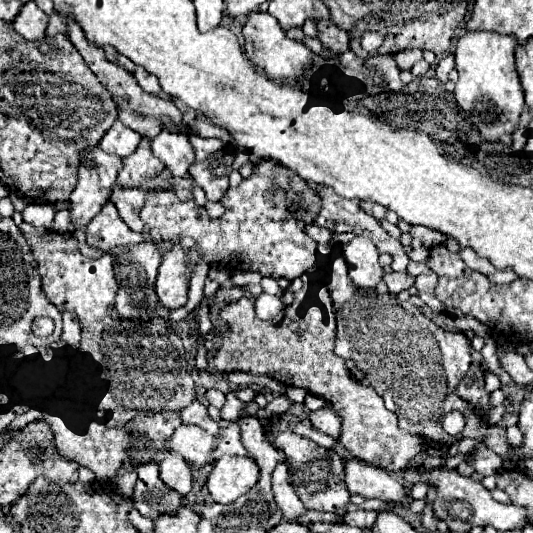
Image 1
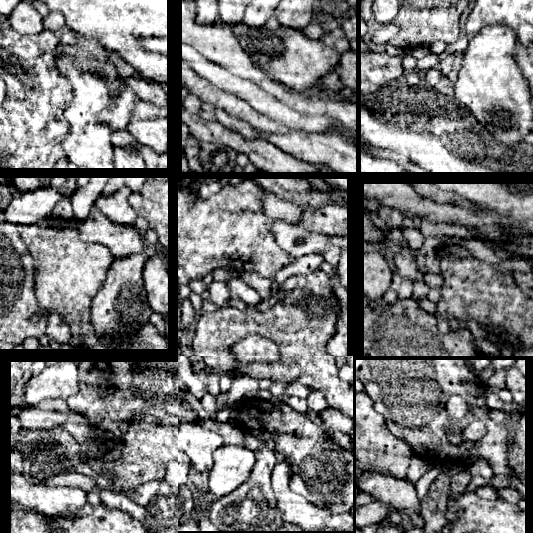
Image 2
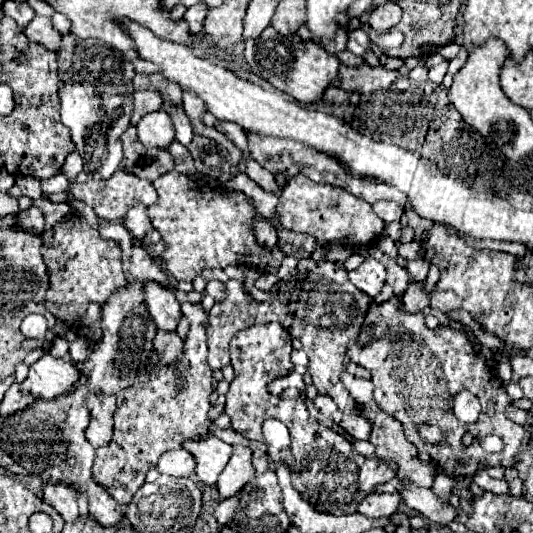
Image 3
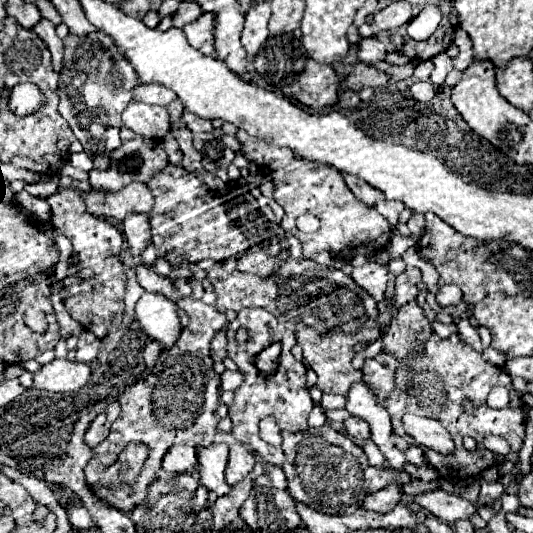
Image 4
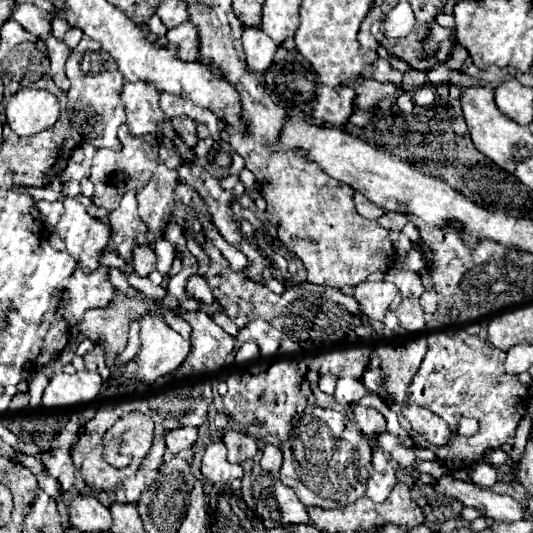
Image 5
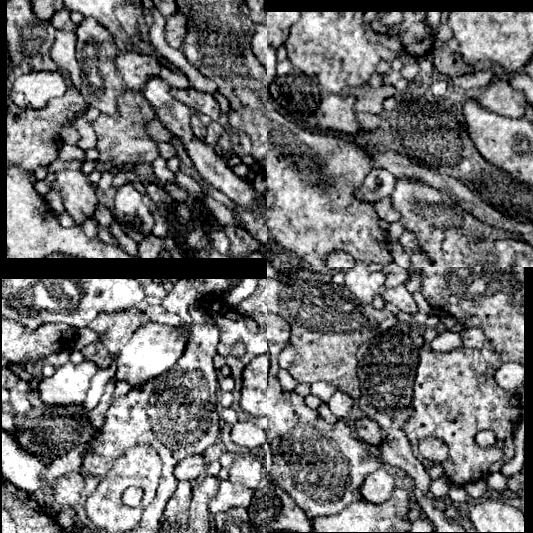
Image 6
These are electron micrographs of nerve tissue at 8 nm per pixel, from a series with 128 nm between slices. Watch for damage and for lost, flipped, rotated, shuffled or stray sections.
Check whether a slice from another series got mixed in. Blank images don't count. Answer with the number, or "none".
none

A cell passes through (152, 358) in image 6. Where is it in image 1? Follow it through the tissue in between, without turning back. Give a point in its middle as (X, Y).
(172, 278)

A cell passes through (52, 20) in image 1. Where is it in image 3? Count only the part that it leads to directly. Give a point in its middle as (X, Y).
(96, 86)

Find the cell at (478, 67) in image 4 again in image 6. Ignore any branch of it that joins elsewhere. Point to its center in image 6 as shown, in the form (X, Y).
(513, 144)

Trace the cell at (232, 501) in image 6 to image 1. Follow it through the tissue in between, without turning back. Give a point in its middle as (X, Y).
(192, 442)

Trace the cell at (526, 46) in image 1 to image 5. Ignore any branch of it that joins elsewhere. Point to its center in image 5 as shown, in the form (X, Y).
(518, 102)

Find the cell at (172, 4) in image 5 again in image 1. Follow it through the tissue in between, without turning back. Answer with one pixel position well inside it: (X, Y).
(210, 4)

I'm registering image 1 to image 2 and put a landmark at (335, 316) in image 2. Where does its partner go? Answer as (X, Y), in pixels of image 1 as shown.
(344, 315)

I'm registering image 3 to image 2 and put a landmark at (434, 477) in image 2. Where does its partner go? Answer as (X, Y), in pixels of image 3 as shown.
(442, 473)

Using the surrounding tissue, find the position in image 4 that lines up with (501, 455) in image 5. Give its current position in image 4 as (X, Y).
(504, 471)

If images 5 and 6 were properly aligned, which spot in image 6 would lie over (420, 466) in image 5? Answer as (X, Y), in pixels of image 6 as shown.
(414, 477)

